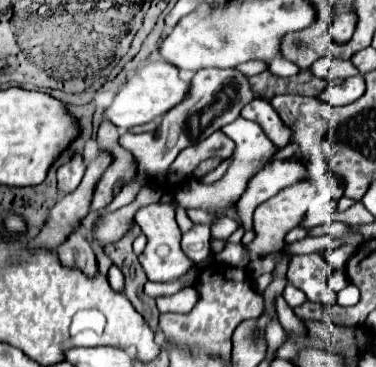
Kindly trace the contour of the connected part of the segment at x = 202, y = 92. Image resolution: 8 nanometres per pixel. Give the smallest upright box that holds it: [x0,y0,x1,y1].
[120,68,256,178]

